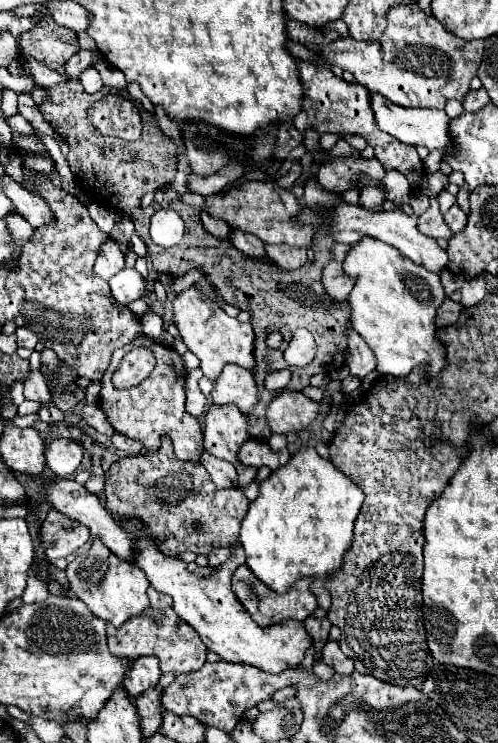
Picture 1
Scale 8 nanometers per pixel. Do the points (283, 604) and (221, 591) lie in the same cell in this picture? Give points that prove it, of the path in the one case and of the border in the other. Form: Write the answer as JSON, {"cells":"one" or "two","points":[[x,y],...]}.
{"cells":"two","points":[[239,567],[233,573],[231,589],[235,597],[249,612],[249,615],[259,627],[276,625],[281,621],[289,619],[303,622]]}

